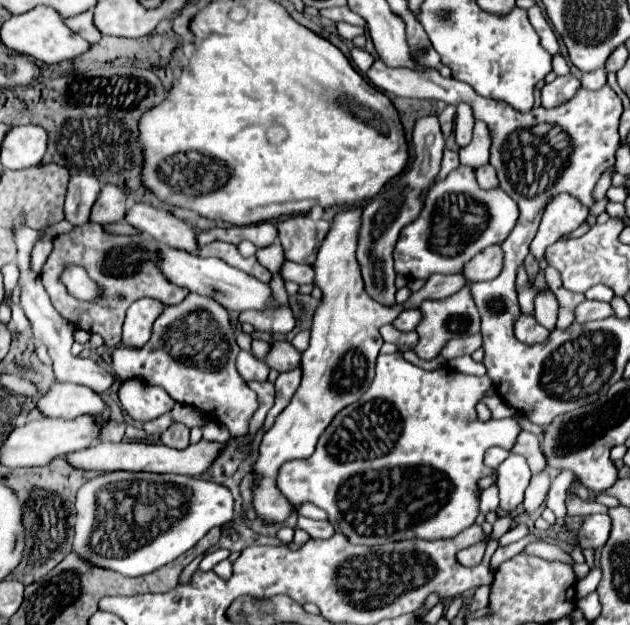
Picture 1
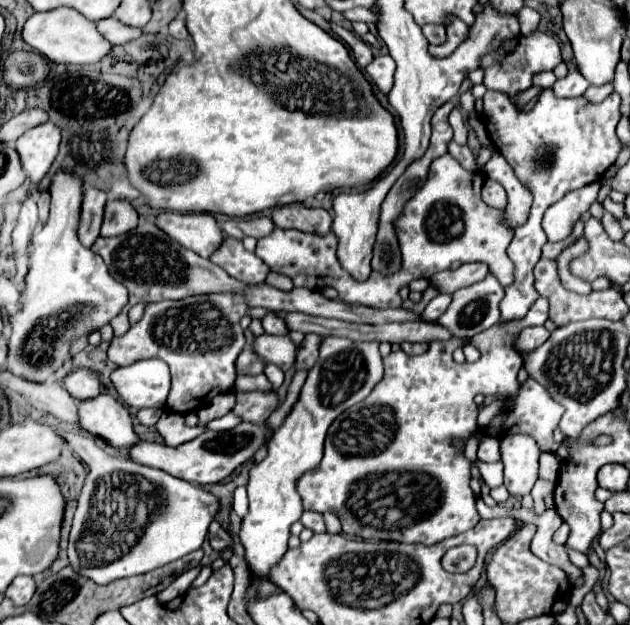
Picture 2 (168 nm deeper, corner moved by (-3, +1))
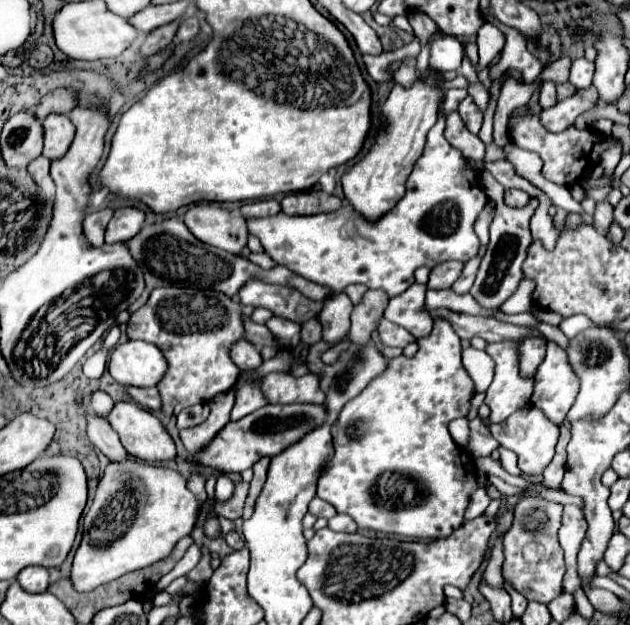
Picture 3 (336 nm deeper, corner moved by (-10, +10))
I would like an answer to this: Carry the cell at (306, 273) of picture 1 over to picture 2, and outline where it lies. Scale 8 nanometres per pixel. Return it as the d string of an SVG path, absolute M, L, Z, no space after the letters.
M204 293L192 295L180 301L148 303L144 319L130 327L120 339L112 339L108 347L108 359L118 367L132 365L142 359L160 359L170 367L172 389L168 393L166 407L176 413L190 413L204 403L210 403L216 395L234 393L236 405L232 409L246 423L264 423L278 407L276 393L262 395L236 391L236 357L244 349L244 331L240 319L246 315L248 303L242 293Z

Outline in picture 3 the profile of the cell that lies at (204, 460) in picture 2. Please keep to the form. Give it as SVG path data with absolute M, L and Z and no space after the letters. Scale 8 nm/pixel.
M267 404L263 406L263 410L255 410L253 414L237 422L229 422L203 454L195 454L191 458L219 472L243 472L251 468L259 458L263 456L273 458L293 442L299 442L303 434L319 428L325 420L327 420L327 408L323 404L289 404L289 406Z

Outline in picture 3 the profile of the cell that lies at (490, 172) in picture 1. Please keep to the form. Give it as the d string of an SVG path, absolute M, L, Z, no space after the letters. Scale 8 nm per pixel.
M505 190L505 204L507 206L525 206L529 202L529 194L521 192L521 190Z

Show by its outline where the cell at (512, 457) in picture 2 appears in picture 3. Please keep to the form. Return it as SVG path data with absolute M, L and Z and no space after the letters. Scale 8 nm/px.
M527 406L523 410L517 410L515 414L511 414L505 422L493 424L491 434L503 448L517 454L519 468L523 470L525 476L539 476L555 454L555 444L559 438L559 426L553 424L539 408Z

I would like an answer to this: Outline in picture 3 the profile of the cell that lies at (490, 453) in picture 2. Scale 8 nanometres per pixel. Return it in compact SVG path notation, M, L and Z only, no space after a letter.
M473 418L473 420L469 422L469 428L471 428L471 434L469 434L467 452L469 452L473 458L489 456L489 454L499 446L499 442L495 442L495 438L491 436L491 432L481 424L479 418Z

